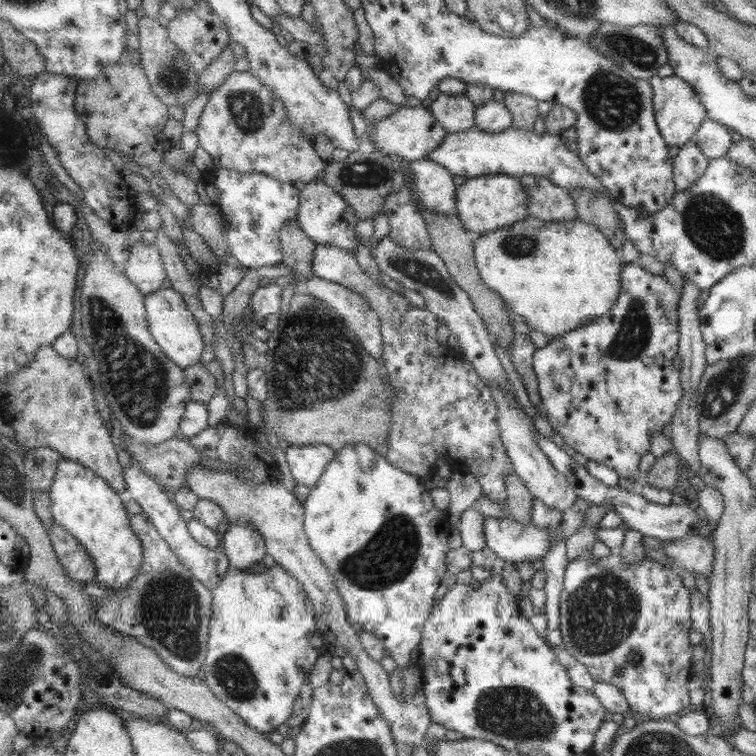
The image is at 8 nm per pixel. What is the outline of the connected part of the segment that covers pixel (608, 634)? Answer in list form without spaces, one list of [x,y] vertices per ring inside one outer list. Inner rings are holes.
[[[618,553],[598,559],[584,556],[579,560],[569,560],[564,568],[558,604],[561,646],[585,666],[594,682],[616,686],[628,702],[629,710],[647,716],[651,721],[691,709],[685,688],[687,679],[692,676],[692,645],[687,638],[692,627],[689,618],[691,594],[683,587],[681,580],[661,563],[642,558],[627,564]],[[632,652],[638,652],[640,656],[636,663],[628,661]]]

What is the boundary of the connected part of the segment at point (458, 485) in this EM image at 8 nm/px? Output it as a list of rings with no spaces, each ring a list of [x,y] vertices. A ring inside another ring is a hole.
[[[453,473],[445,487],[450,494],[447,508],[450,523],[454,528],[459,526],[463,512],[475,508],[477,500],[483,496],[483,488],[473,474]]]

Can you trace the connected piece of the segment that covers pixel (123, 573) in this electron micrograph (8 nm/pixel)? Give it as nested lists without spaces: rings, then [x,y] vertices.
[[[61,458],[58,470],[50,494],[54,520],[75,536],[93,557],[98,574],[95,583],[109,590],[127,590],[129,582],[140,576],[144,545],[130,523],[131,515],[123,506],[123,497],[96,471],[72,459]]]

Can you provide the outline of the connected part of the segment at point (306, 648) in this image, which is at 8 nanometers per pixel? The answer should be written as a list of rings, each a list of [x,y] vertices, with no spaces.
[[[275,562],[258,574],[232,567],[212,594],[212,625],[208,657],[203,666],[204,682],[255,730],[263,734],[275,732],[293,717],[295,700],[301,686],[307,682],[309,670],[317,664],[317,656],[328,649],[323,633],[317,630],[315,606],[298,580]]]

